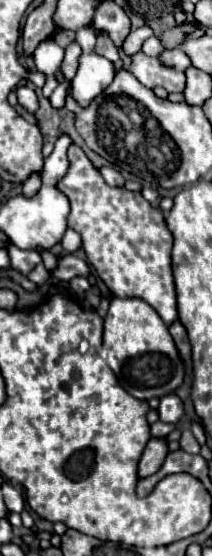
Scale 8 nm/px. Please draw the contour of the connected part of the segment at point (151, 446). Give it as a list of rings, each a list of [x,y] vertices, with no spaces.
[[[151,438],[139,460],[139,470],[137,470],[139,478],[147,478],[155,474],[161,468],[165,456],[167,456],[167,442],[163,438]]]

